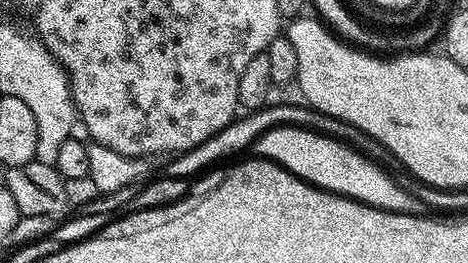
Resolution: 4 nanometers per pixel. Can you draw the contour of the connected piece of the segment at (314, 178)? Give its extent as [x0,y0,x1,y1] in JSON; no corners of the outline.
[251,125,428,216]

